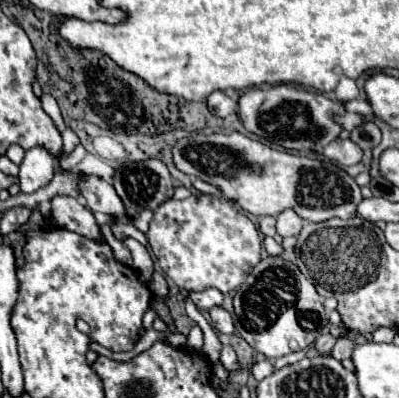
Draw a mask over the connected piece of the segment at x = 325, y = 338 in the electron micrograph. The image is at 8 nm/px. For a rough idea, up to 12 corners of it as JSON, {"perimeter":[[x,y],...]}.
{"perimeter":[[331,333],[319,335],[315,349],[331,353],[339,337]]}

